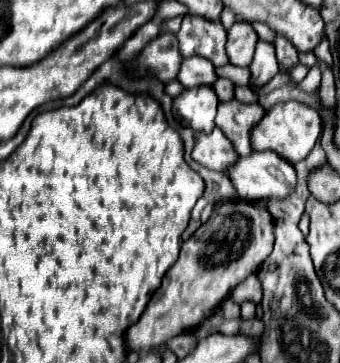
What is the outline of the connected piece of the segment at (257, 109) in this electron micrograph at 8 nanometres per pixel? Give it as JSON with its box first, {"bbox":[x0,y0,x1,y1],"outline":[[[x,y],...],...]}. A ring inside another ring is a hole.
{"bbox":[216,98,264,156],"outline":[[[232,98],[228,102],[218,104],[216,126],[232,142],[234,150],[240,156],[244,156],[244,154],[252,154],[248,134],[250,134],[252,126],[256,122],[260,122],[262,116],[264,116],[264,108],[258,102],[246,104],[246,102],[238,102],[236,98]]]}

